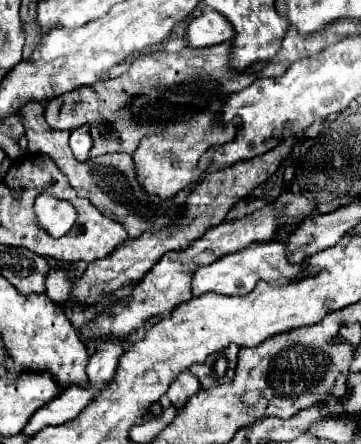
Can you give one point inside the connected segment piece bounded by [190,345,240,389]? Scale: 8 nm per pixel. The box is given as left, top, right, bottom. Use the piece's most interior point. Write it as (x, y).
(219, 369)

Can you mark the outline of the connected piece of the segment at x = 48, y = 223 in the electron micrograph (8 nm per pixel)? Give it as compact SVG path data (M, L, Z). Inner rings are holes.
M40 195L34 203L34 211L40 227L44 227L50 235L64 235L76 221L74 207L50 195Z

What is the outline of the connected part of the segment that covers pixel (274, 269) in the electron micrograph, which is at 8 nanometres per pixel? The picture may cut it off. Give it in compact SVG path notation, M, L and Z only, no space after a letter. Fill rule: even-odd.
M272 241L266 245L250 245L226 257L220 257L216 263L208 267L200 267L192 275L192 297L200 297L208 291L220 295L248 295L258 281L266 281L270 285L284 285L300 273L300 265L290 265L286 259L286 245L280 241Z

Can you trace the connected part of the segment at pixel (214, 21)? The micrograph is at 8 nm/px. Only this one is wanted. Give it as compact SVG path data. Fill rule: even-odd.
M210 9L190 21L186 43L190 47L210 47L230 41L234 35L236 33L232 29L232 23L224 15Z

